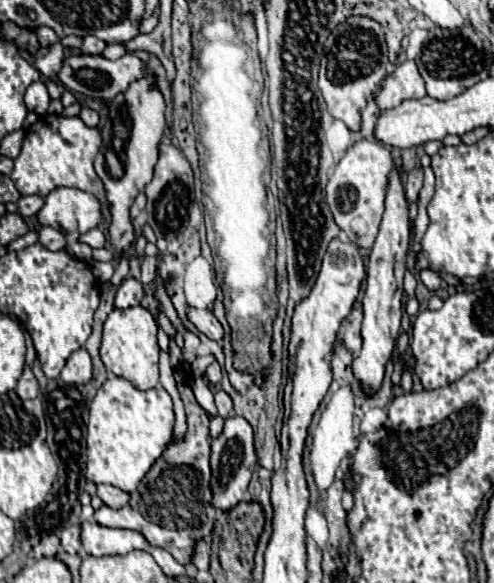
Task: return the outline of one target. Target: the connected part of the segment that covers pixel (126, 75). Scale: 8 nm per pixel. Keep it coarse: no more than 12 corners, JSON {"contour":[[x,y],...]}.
{"contour":[[126,53],[64,57],[56,77],[70,91],[108,99],[146,75]]}

